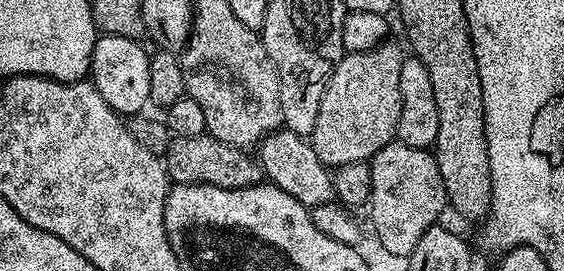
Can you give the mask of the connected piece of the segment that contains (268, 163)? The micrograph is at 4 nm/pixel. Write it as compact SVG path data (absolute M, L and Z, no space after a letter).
M286 128L272 130L257 147L257 161L266 181L281 188L281 192L289 192L289 196L293 196L293 200L302 206L320 206L335 198L332 171L320 162L317 152L304 135L294 134Z

